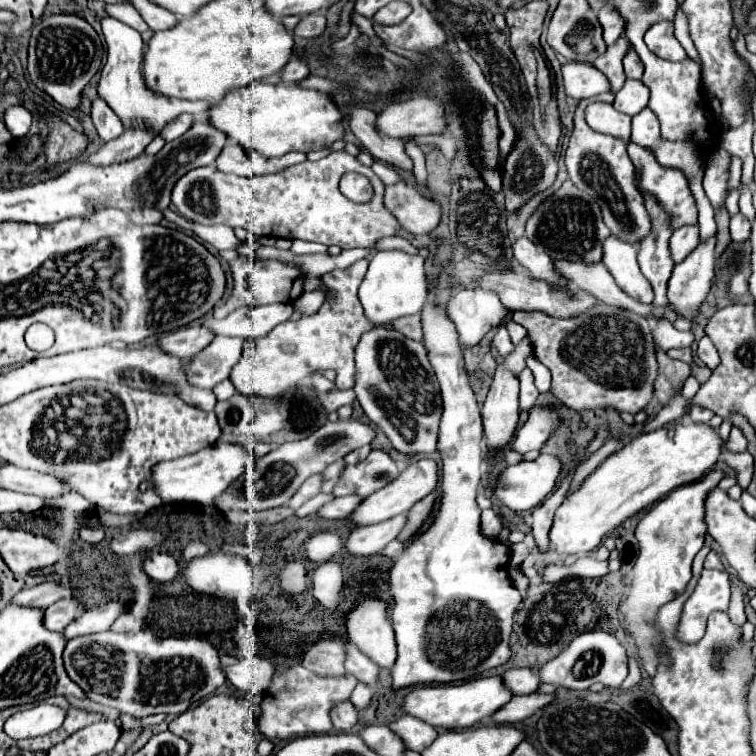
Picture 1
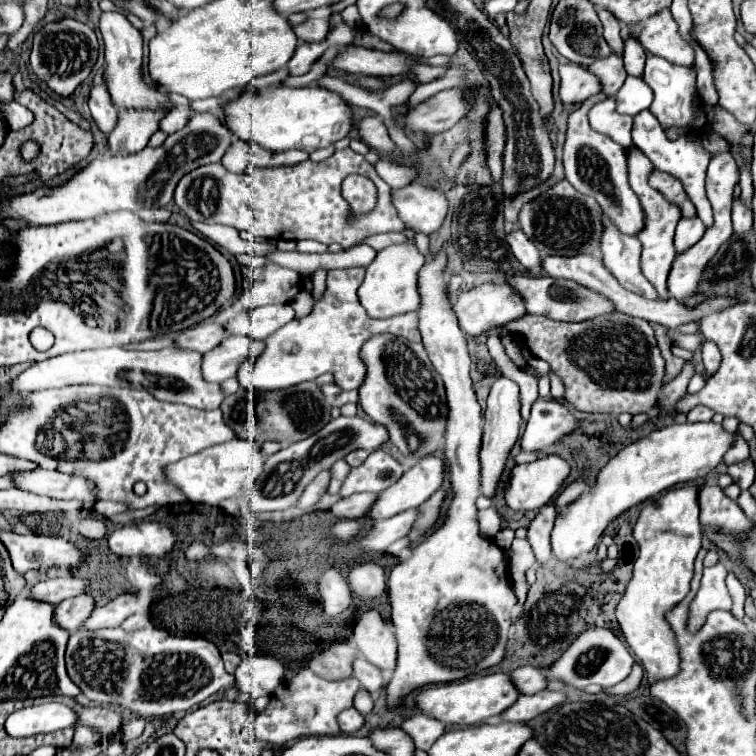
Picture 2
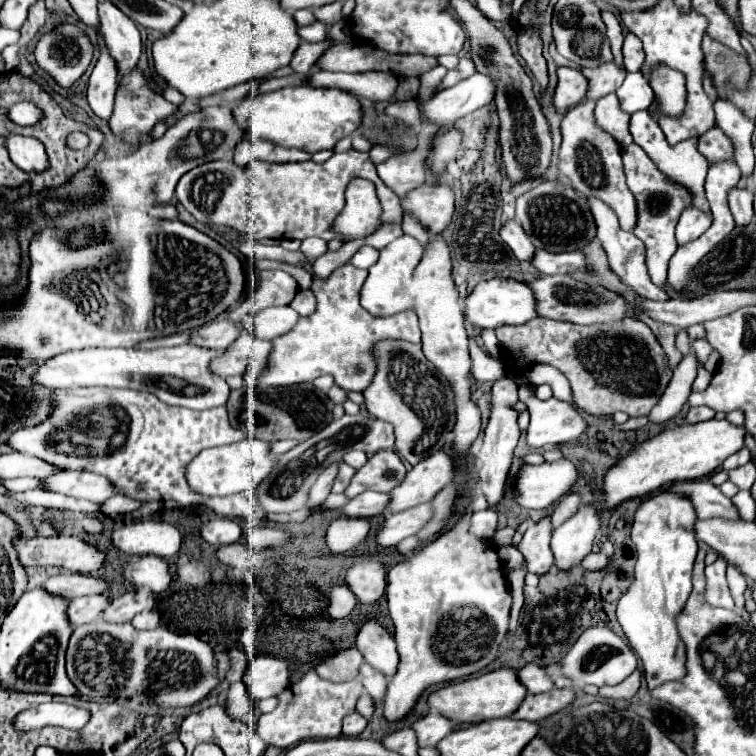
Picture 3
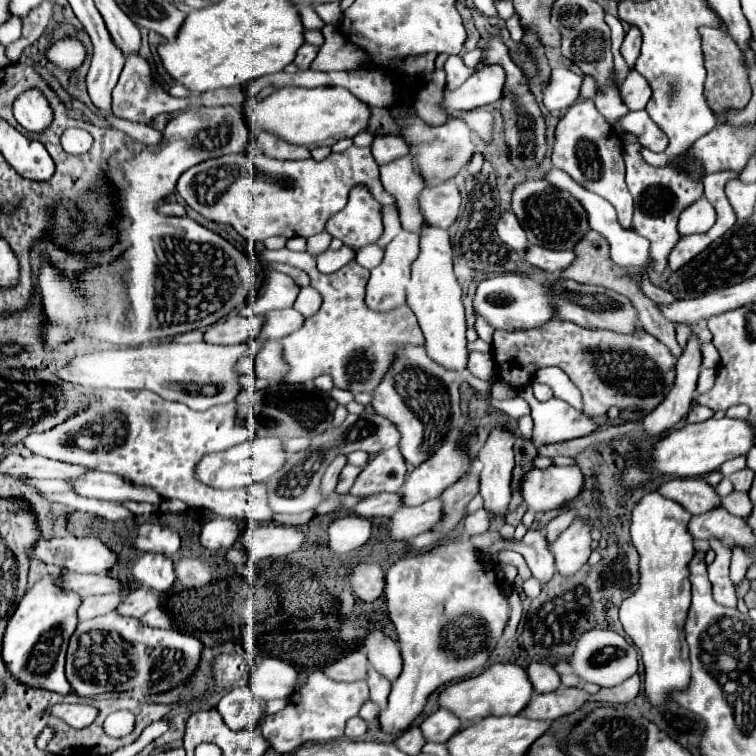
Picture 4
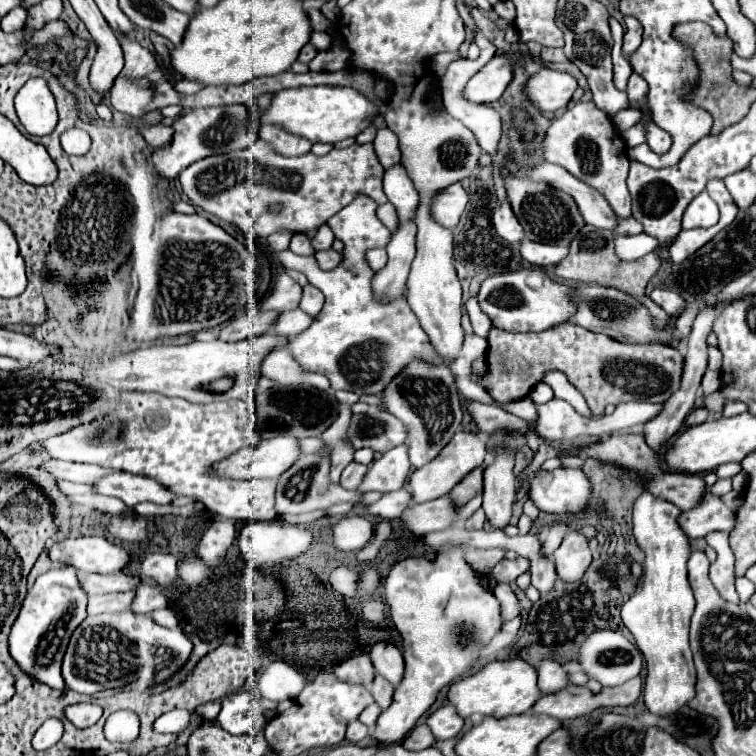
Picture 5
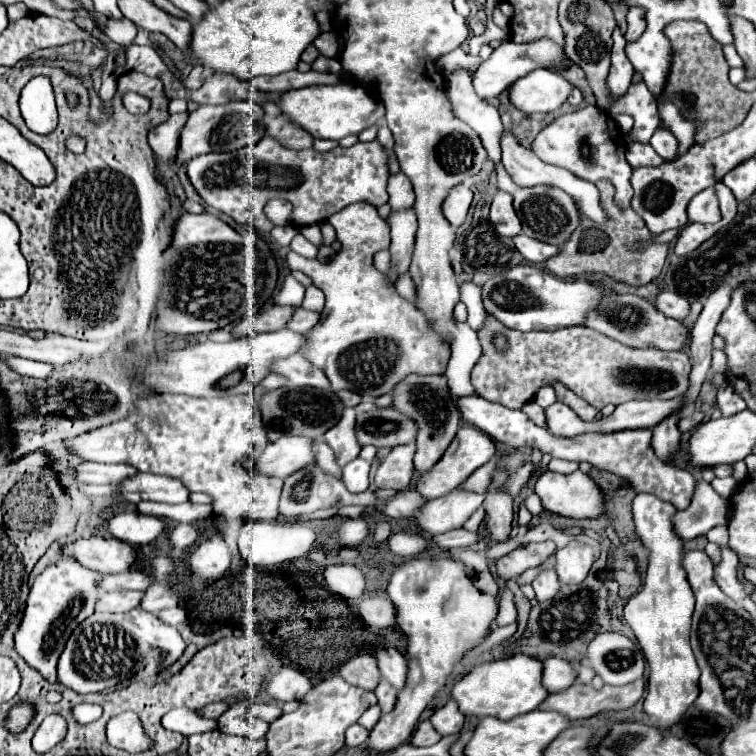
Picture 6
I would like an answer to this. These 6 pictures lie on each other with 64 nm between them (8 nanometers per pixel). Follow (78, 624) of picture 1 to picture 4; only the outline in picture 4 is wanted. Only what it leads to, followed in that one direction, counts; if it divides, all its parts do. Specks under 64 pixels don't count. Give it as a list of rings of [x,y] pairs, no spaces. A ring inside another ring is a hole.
[[[138,588],[134,592],[130,592],[124,598],[124,604],[118,608],[120,614],[124,616],[134,616],[140,618],[144,616],[148,610],[158,608],[160,606],[160,592],[150,590],[150,588]]]

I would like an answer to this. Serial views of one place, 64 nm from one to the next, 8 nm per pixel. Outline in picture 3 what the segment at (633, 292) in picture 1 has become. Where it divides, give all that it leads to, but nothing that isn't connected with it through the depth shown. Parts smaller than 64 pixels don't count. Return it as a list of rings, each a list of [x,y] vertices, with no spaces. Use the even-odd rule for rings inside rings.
[[[586,196],[588,200],[588,206],[590,206],[590,212],[594,216],[594,222],[596,222],[596,236],[600,240],[600,244],[604,246],[606,254],[608,254],[608,264],[610,268],[620,276],[620,280],[624,280],[630,288],[634,288],[642,298],[648,298],[648,300],[668,300],[668,294],[658,288],[656,284],[652,284],[650,276],[648,276],[648,270],[646,270],[646,252],[644,252],[644,242],[640,238],[636,238],[632,232],[624,232],[618,224],[618,218],[614,214],[614,210],[604,204],[602,200],[594,198],[594,196]]]

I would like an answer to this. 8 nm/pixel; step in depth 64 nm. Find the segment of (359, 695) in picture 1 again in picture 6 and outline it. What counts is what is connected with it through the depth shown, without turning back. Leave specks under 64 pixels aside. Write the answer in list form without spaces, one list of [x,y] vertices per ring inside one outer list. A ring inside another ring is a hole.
[[[372,706],[372,708],[368,708],[368,710],[360,716],[358,724],[364,726],[366,730],[372,730],[372,728],[376,726],[378,720],[380,720],[380,708],[378,708],[378,706]]]

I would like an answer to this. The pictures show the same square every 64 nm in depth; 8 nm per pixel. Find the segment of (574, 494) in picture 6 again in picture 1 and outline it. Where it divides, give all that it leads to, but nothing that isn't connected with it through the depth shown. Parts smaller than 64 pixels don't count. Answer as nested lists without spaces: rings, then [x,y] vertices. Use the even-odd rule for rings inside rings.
[[[540,454],[532,462],[508,466],[498,478],[496,498],[514,512],[532,510],[554,490],[560,470],[562,462],[548,454]]]

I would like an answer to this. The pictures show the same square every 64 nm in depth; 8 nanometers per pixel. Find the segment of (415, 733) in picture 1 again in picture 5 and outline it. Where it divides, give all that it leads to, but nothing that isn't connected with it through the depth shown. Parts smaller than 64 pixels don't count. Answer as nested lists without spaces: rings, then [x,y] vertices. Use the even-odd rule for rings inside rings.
[[[444,704],[432,716],[428,716],[426,724],[430,726],[436,740],[448,740],[448,738],[456,738],[462,732],[464,718],[458,716],[458,712],[452,704]]]

